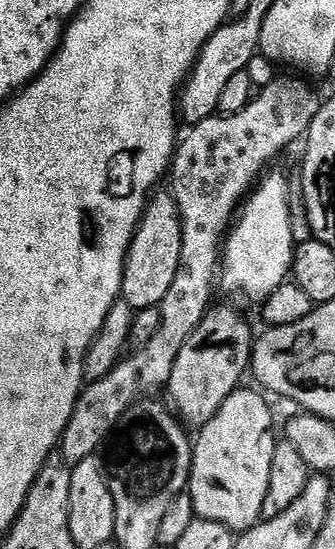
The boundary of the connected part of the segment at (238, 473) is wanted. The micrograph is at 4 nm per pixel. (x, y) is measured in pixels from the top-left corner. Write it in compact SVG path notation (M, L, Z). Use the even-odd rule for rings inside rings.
M238 389L230 393L211 421L196 432L193 445L193 468L187 493L195 505L197 518L219 521L219 525L234 533L249 531L262 522L263 500L267 498L267 485L271 481L271 457L278 444L278 440L273 439L273 411L264 399L266 396L254 390Z

